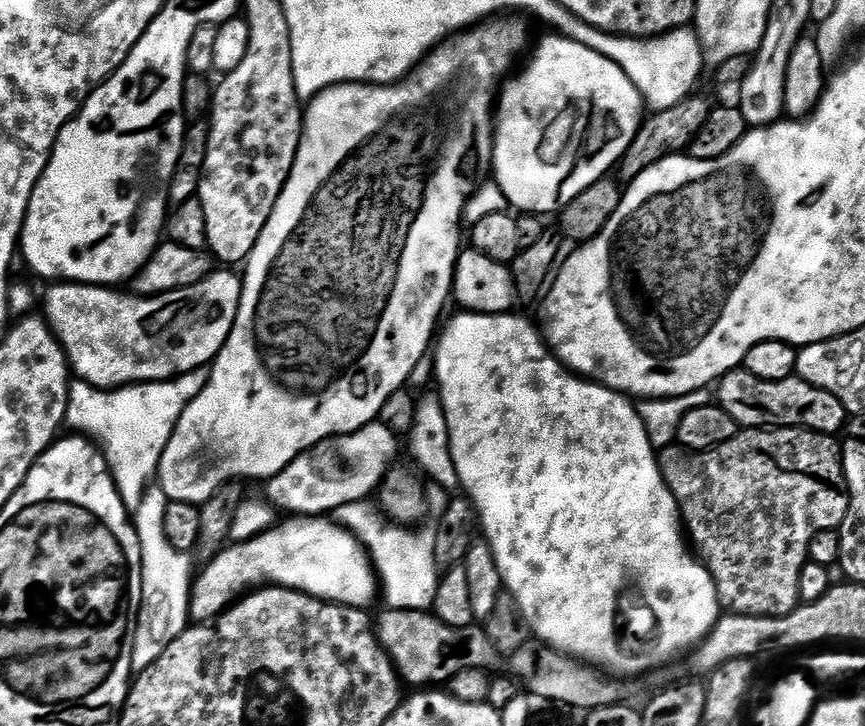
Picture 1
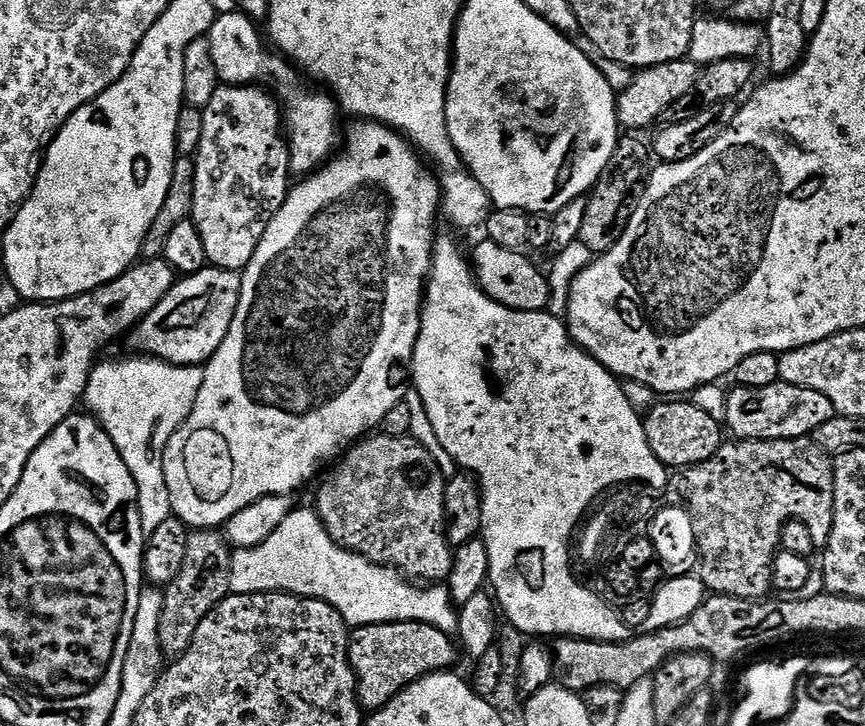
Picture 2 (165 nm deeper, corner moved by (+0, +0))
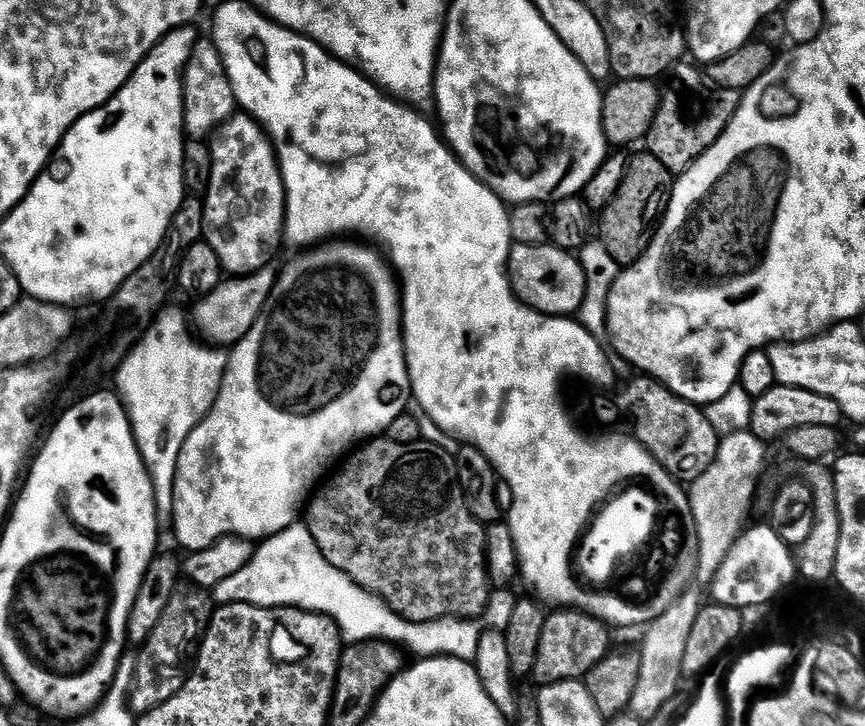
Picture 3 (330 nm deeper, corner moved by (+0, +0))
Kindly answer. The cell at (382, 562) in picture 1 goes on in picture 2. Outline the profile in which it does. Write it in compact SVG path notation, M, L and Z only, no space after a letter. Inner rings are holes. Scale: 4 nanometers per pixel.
M297 507L266 542L233 551L228 587L231 595L289 592L291 596L325 600L353 626L403 620L423 624L438 622L444 606L440 604L440 594L422 594L422 586L405 578L397 569L376 564L337 543L320 519L320 513L308 508Z

